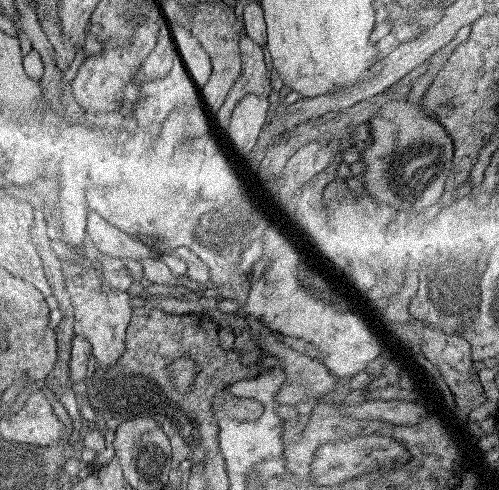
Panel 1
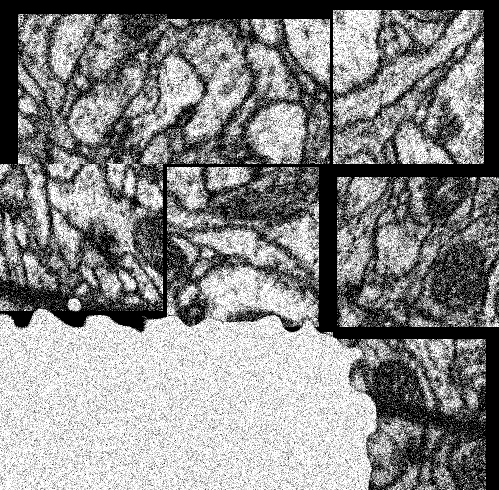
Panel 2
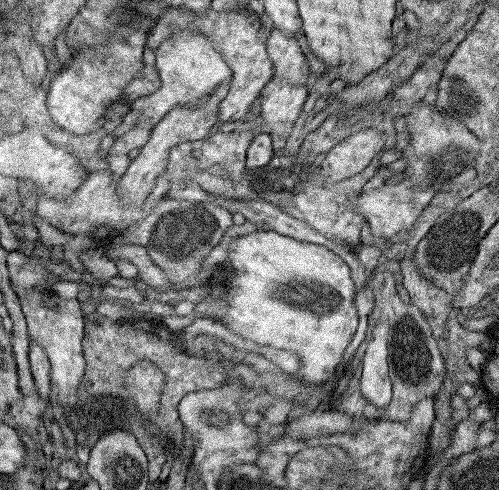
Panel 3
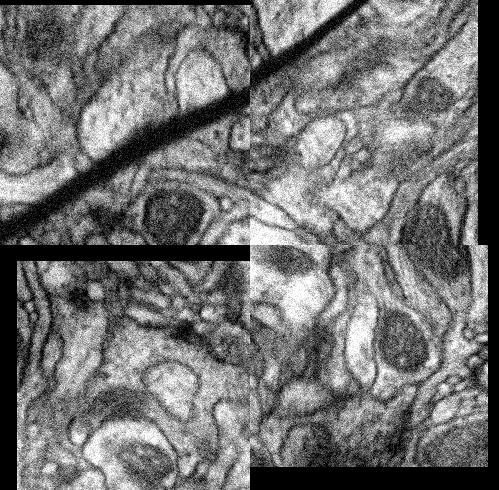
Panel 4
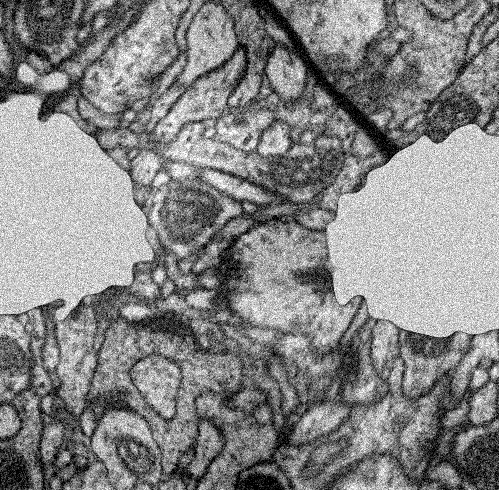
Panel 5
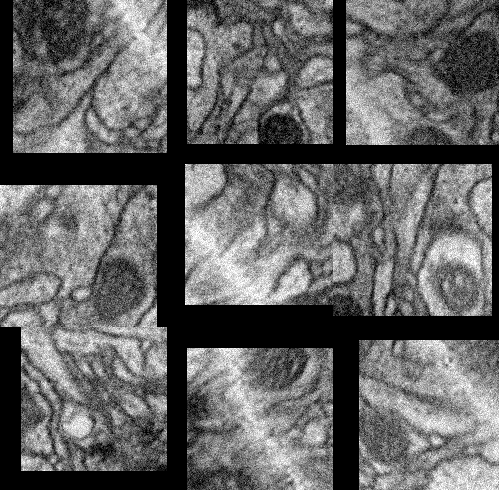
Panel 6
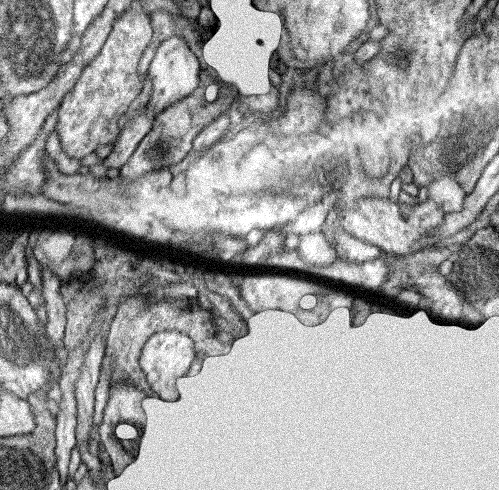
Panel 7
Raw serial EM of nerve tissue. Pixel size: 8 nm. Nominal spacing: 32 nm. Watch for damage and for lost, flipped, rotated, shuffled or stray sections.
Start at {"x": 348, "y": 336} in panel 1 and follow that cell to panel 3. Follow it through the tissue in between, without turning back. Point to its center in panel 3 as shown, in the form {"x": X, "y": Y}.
{"x": 296, "y": 292}

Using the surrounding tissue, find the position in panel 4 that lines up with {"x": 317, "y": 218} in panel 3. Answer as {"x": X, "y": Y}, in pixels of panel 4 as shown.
{"x": 290, "y": 205}

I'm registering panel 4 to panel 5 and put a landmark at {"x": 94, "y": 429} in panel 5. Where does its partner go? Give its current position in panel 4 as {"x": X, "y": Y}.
{"x": 88, "y": 436}

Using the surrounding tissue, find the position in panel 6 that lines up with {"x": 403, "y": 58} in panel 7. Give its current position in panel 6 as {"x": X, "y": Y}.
{"x": 72, "y": 218}

